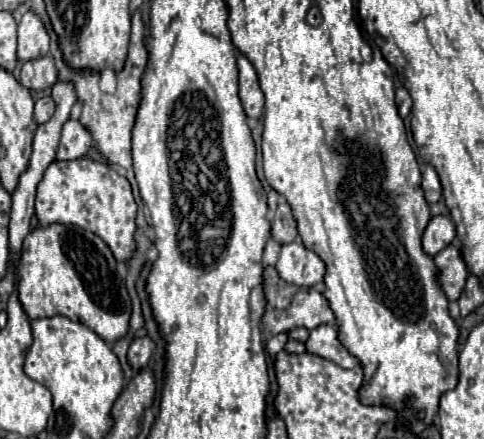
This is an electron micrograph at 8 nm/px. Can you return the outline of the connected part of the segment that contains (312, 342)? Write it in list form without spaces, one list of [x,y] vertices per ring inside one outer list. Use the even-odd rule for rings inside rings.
[[[323,324],[315,330],[311,330],[311,334],[307,338],[307,352],[327,358],[327,360],[339,364],[341,368],[355,368],[359,364],[359,360],[353,354],[349,354],[343,348],[343,344],[339,342],[339,334],[333,324]]]

